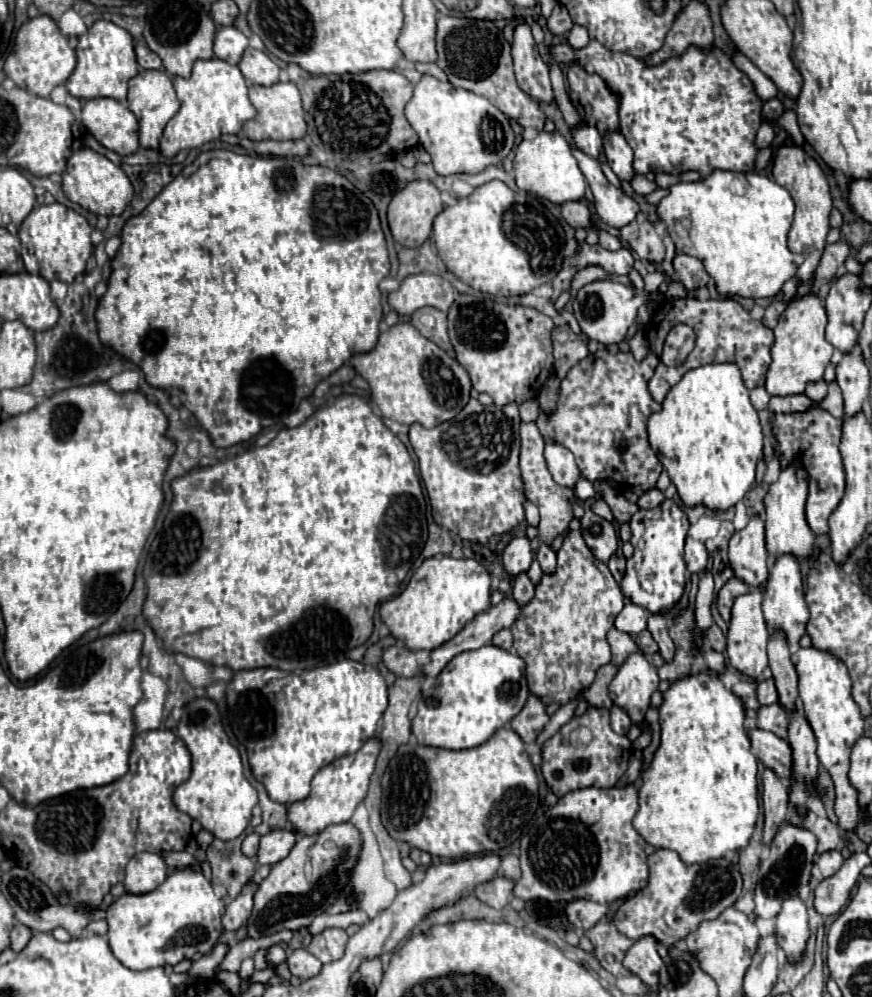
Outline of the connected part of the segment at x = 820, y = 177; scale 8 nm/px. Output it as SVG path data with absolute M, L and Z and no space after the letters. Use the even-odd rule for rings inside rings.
M780 147L778 155L774 159L772 175L778 185L788 189L788 193L792 195L792 199L796 203L794 223L788 233L788 249L792 253L804 255L804 263L798 267L796 275L814 275L814 271L820 263L822 251L826 247L826 235L830 229L828 217L830 217L830 209L832 209L832 197L830 197L828 179L824 175L824 171L820 169L820 165L810 155L806 155L806 151L800 147Z

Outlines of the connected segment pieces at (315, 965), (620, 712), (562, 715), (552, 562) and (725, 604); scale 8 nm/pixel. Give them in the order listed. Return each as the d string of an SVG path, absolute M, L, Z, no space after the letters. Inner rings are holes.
M296 949L296 951L286 959L286 963L288 963L290 973L296 975L296 977L300 977L302 981L318 975L320 969L322 969L322 963L320 963L312 953L308 953L306 949Z
M612 707L610 709L610 725L612 725L612 729L618 733L618 735L624 735L628 729L630 729L630 725L632 725L632 721L628 719L628 715L624 713L624 709L620 709L620 707Z
M578 699L572 701L572 703L568 703L568 705L562 705L562 707L552 715L552 719L548 721L548 725L542 729L542 733L540 733L538 739L536 739L536 745L538 745L538 747L542 747L562 725L566 725L566 723L572 719L576 705L578 705Z
M542 543L540 551L538 551L538 561L544 573L554 573L556 569L556 551L552 549L550 543Z
M730 579L718 593L718 611L722 615L722 619L728 623L730 617L732 617L732 605L734 605L734 599L742 593L750 593L750 587L746 583L742 583L740 579Z

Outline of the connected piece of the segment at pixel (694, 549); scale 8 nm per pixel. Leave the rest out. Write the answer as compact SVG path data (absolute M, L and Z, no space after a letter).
M686 537L686 549L684 549L684 561L690 573L702 573L708 561L708 551L702 541L696 541L692 537Z

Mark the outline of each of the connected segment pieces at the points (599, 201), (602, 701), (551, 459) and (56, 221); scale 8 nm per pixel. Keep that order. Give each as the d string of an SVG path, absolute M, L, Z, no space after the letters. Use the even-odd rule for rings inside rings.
M576 147L572 151L574 151L574 157L578 159L578 165L580 165L592 193L594 193L594 207L596 207L600 221L610 227L616 227L616 229L622 229L628 223L632 223L638 213L636 201L630 199L628 195L624 195L618 187L614 187L604 177L598 161L594 161L592 157L588 157L586 153L582 153Z
M598 671L594 683L582 693L582 699L592 707L610 709L612 701L608 697L608 685L614 679L614 675L616 675L616 671Z
M546 443L544 457L546 457L548 469L550 469L554 481L556 481L558 485L574 487L574 483L576 483L578 477L580 477L580 469L576 467L574 455L572 455L564 445Z
M60 203L36 207L23 221L18 231L25 251L21 255L25 270L42 275L46 281L56 279L62 283L72 283L76 275L86 271L86 261L92 255L94 245L90 241L90 233L92 227L88 225L88 221Z

